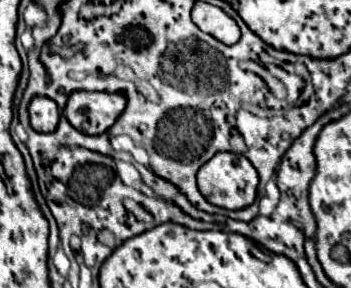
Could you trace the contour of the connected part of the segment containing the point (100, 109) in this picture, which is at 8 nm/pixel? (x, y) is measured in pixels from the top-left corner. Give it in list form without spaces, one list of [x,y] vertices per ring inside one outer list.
[[[73,92],[65,114],[79,132],[97,136],[115,124],[125,106],[127,98],[123,92]]]

